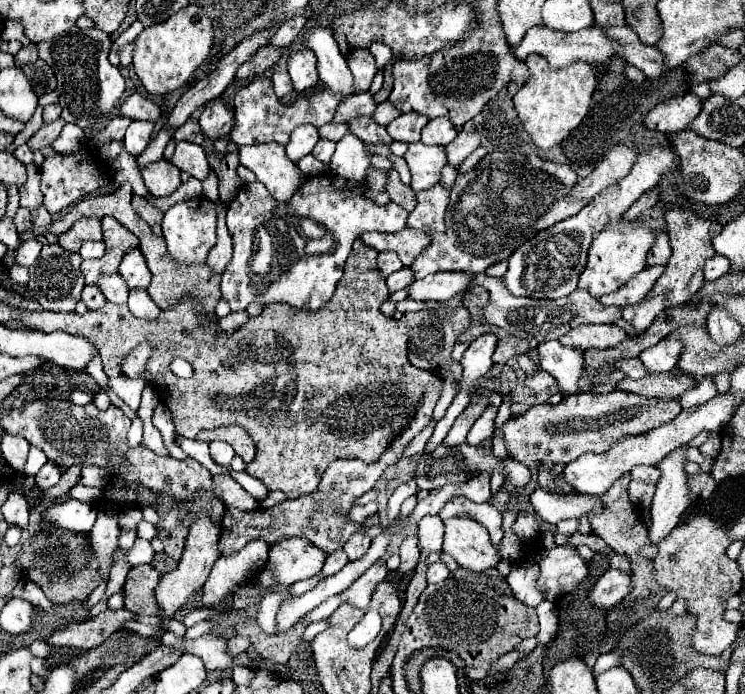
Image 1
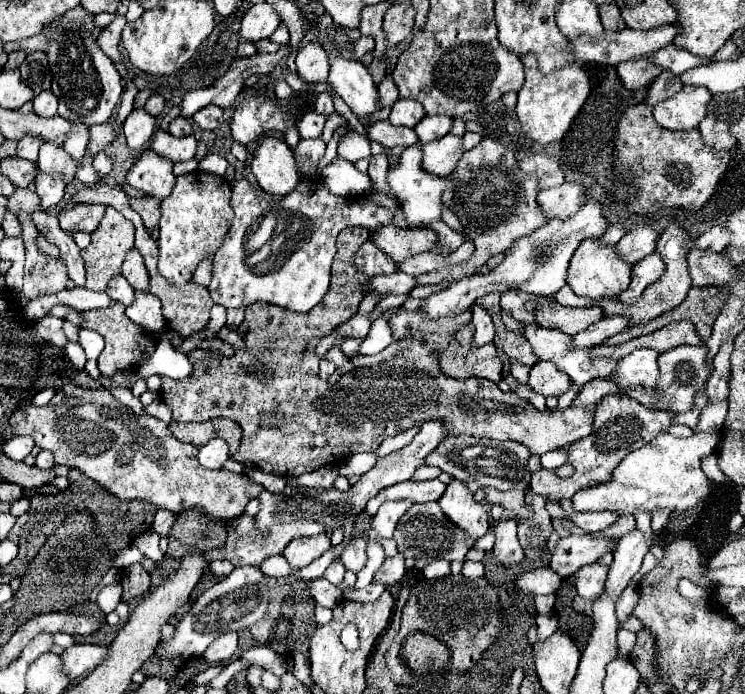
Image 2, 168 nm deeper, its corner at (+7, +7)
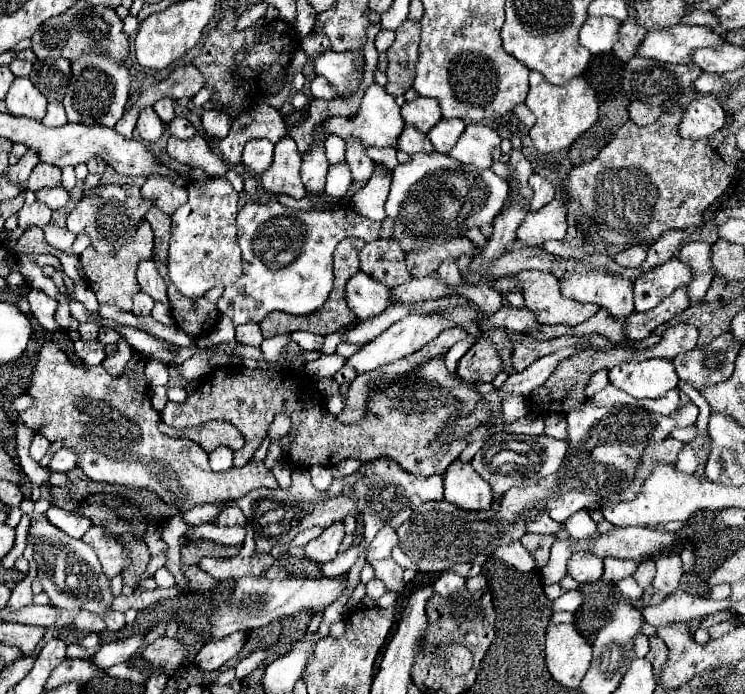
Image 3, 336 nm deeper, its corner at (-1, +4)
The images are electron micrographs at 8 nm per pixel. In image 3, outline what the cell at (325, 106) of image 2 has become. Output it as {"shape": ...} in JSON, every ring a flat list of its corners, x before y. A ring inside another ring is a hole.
{"shape":[[315,77,315,79,311,81,311,93,313,93,313,97,317,97,317,99,327,99,327,101,337,99,337,91,329,85,329,81,327,81,325,77]]}

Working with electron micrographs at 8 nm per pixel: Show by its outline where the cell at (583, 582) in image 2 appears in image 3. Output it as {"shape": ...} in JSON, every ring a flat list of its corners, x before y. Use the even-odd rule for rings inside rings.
{"shape":[[577,551,569,559,567,571,577,583,595,583,603,575,603,561,587,551]]}

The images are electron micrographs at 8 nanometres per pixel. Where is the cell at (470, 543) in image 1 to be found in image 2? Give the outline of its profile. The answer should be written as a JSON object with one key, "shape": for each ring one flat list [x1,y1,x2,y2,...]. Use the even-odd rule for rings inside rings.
{"shape":[[451,478,447,490,443,492,443,498,439,498,439,506,453,524,467,530,467,542,471,546,479,536,489,532,489,512,481,506,481,502,473,498,471,490,461,480]]}

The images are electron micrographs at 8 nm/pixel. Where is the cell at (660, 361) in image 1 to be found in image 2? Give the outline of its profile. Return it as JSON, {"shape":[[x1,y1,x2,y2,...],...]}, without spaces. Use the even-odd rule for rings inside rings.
{"shape":[[639,348,629,356,617,362,617,368,607,376,607,380,617,382,617,386,627,392,629,388,645,388,657,390,659,352,651,348]]}

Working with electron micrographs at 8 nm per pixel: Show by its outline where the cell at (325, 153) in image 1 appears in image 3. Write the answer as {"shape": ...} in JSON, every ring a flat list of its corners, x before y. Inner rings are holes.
{"shape":[[323,143,315,145,315,149,311,149,303,155,301,179,303,179,303,185,309,193,317,193,317,195,323,193,327,169,329,169,329,161,327,161]]}

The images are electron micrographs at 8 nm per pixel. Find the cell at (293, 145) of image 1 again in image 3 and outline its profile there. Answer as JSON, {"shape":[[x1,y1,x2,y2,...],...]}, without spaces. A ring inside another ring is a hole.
{"shape":[[377,83,369,85,367,89,369,93,363,95,361,99,361,111,355,115,355,119,347,125,345,117,329,117,324,125,324,129,328,135,337,135,347,139,347,137,355,137,359,141,363,141,365,145,375,145,375,147,395,147,399,133,405,127,405,121,399,113,399,107,395,103,395,99]]}

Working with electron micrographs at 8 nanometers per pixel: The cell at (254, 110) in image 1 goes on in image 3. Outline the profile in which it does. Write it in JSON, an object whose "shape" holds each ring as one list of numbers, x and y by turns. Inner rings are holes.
{"shape":[[249,139,243,149,243,165,249,173,261,175,273,161,274,144,269,139]]}

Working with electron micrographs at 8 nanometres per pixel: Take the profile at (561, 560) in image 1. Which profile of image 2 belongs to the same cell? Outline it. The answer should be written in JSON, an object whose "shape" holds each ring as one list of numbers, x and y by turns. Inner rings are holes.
{"shape":[[569,534,559,540,549,566,563,578,569,578,575,570,579,570,585,564,597,562,603,554,611,552,617,540,603,538,595,534]]}

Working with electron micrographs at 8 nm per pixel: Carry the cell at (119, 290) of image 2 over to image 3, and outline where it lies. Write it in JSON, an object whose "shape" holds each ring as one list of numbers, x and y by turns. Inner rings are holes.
{"shape":[[143,291,133,295,133,315,149,315,153,309,153,299,147,297]]}

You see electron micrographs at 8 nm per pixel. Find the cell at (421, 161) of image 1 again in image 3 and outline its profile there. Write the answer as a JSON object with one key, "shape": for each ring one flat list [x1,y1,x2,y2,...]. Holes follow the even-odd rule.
{"shape":[[469,125,455,147,447,153,459,163,473,163,481,169,489,169,493,163,491,151,501,143,501,137,487,125]]}

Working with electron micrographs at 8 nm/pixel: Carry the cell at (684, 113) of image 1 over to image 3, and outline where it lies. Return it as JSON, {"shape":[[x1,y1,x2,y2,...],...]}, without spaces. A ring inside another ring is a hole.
{"shape":[[699,95,681,109,683,117,679,123,679,133,687,139,711,137,725,125,725,111,717,97]]}

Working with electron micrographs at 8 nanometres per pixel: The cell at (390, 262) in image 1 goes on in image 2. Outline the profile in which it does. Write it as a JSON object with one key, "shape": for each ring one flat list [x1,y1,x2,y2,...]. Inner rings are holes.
{"shape":[[371,240,363,242,355,252,355,266,369,278,379,274,393,274,397,270,395,262,391,262,391,258,383,254]]}

